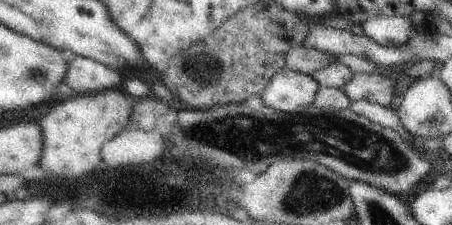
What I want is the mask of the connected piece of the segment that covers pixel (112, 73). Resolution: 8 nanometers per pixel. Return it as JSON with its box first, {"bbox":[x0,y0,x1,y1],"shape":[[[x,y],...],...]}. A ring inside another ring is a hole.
{"bbox":[61,51,125,94],"shape":[[[62,51],[61,56],[68,64],[61,82],[79,94],[100,93],[120,88],[125,80],[124,75],[118,70],[113,70],[96,60],[73,54],[71,51]]]}

